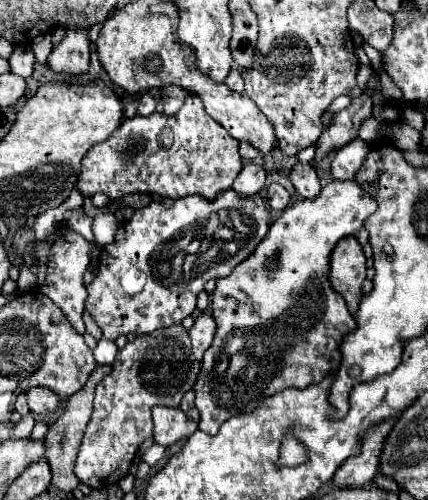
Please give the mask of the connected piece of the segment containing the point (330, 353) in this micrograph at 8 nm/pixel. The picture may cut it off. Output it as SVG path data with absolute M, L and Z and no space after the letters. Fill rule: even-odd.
M355 180L349 182L329 182L321 188L319 196L313 200L299 200L283 210L283 214L271 224L269 234L259 242L255 252L235 266L235 270L217 280L211 294L213 318L217 324L215 340L203 356L199 378L193 386L195 406L201 414L199 430L215 436L219 426L235 414L251 412L259 402L285 388L307 388L309 384L321 382L327 374L335 372L341 362L339 344L341 338L355 328L355 318L345 306L341 294L333 292L329 282L329 264L335 244L349 234L359 234L363 222L377 204L365 198L365 192ZM225 388L231 396L231 406L225 404Z

